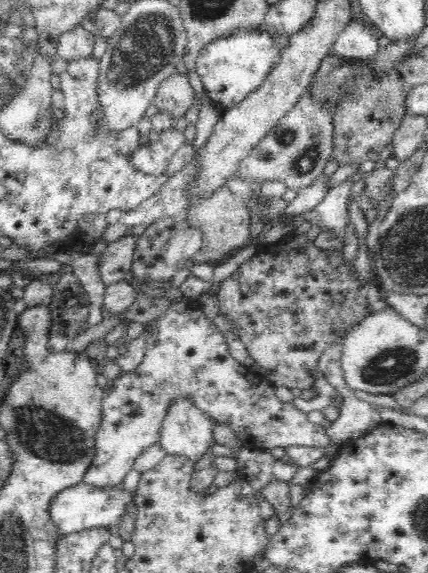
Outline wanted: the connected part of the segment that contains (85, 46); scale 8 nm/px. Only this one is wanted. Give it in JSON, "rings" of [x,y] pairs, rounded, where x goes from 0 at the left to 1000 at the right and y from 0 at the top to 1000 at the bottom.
{"rings":[[[187,42],[178,44],[138,63],[133,96],[161,106],[182,99],[213,98],[222,72],[227,72],[222,58],[213,58]]]}

